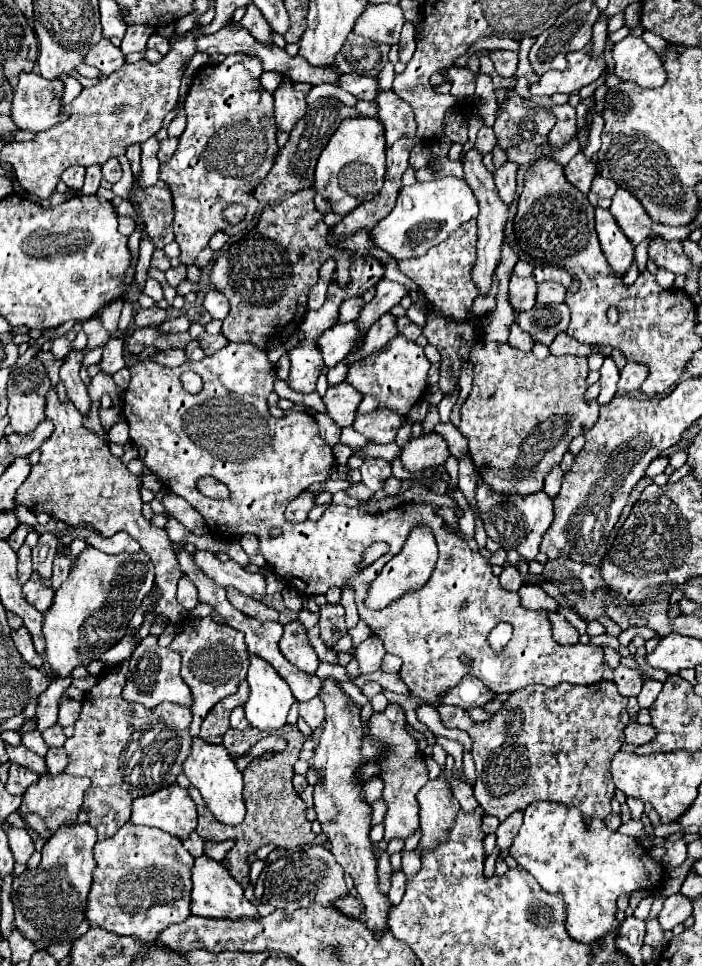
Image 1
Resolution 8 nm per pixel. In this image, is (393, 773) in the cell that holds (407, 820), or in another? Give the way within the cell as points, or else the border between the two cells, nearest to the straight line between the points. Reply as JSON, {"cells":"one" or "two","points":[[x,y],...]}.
{"cells":"one","points":[[401,795]]}

